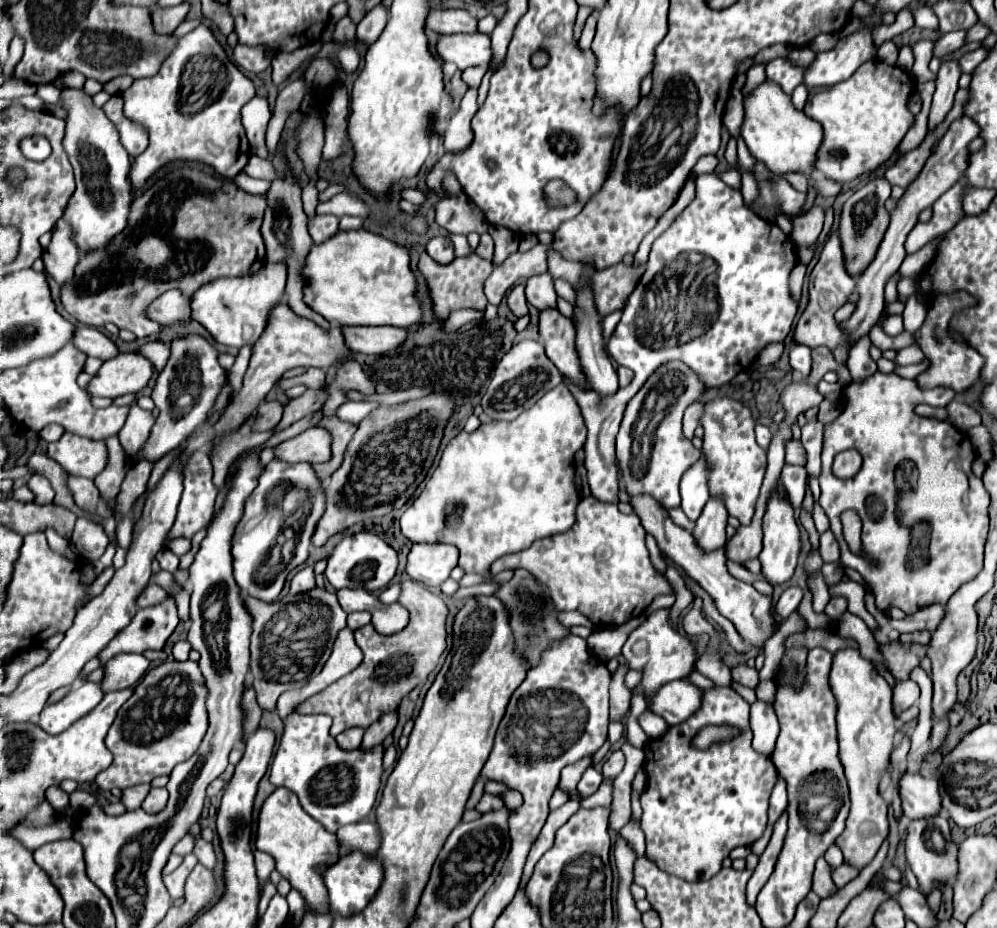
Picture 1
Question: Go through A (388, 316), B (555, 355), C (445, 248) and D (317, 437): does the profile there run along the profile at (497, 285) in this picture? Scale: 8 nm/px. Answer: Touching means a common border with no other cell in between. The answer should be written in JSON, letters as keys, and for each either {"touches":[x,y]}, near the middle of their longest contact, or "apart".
{"A":"apart","B":"apart","C":"apart","D":"apart"}

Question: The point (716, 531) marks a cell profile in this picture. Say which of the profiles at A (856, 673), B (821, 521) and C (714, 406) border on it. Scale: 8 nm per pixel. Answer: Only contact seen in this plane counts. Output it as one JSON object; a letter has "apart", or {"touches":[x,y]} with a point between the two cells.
{"A":"apart","B":"apart","C":{"touches":[723,502]}}

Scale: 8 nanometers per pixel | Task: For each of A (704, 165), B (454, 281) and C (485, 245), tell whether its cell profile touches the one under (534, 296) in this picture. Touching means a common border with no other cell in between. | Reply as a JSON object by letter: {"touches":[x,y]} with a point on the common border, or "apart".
{"A":"apart","B":"apart","C":"apart"}

